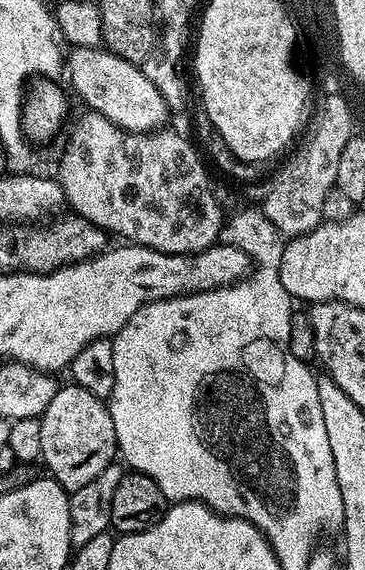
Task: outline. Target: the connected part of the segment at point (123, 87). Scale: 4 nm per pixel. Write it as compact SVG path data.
M105 47L71 48L64 69L67 74L70 72L70 85L86 104L85 108L104 115L104 119L116 123L116 127L127 129L129 133L152 133L167 124L168 110L160 91L156 91L145 72L128 59L120 59Z

